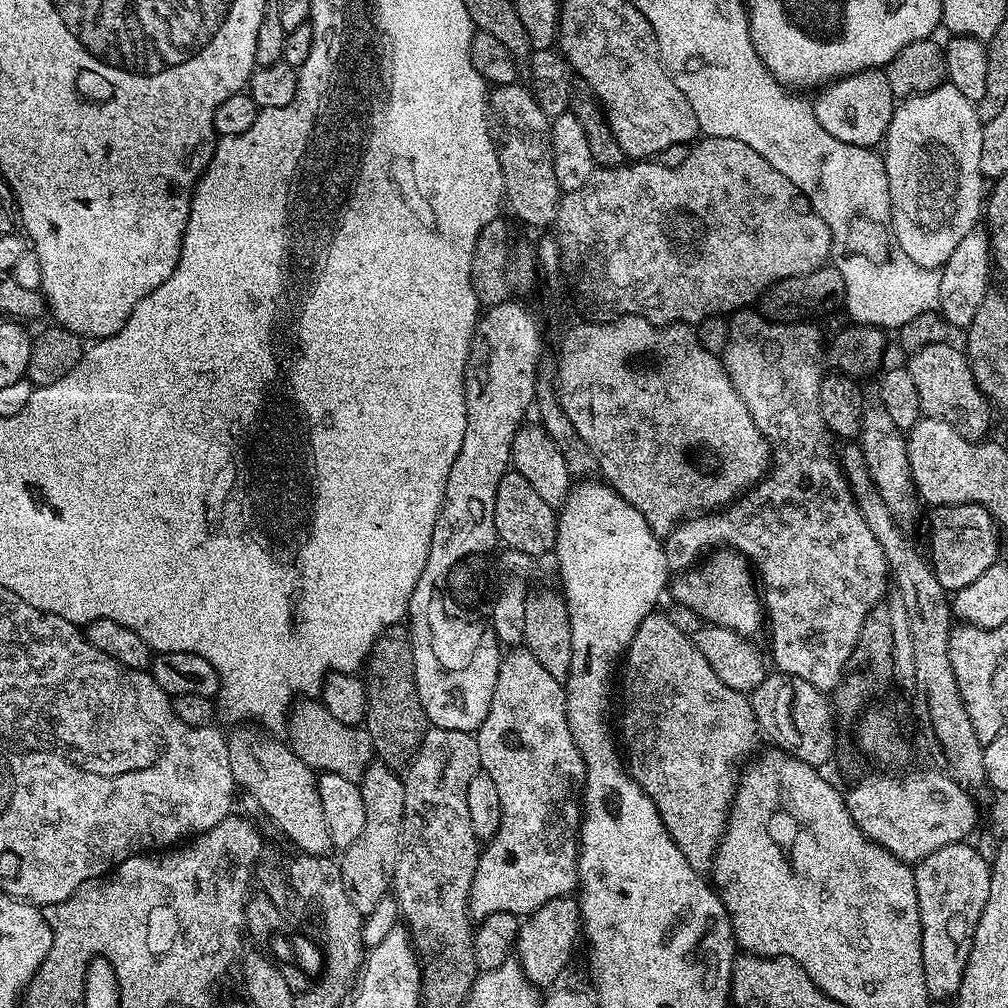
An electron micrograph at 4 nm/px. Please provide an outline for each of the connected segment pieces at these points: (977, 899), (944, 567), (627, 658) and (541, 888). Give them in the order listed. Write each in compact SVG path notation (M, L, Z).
M968 842L947 844L914 868L918 890L918 910L922 922L922 962L926 990L933 1001L951 1001L962 986L962 974L970 958L974 930L990 898L991 867Z
M977 504L940 506L933 512L936 513L932 516L932 572L945 592L954 594L970 586L970 582L975 582L997 563L1001 533L996 519Z
M660 610L642 618L642 626L634 630L634 638L622 657L622 672L623 668L624 681L618 684L618 740L628 774L654 802L670 838L686 856L686 862L696 873L707 873L728 827L728 814L738 795L736 760L744 760L757 751L758 729L751 699L743 692L730 690L730 686L714 674L710 662L702 658L695 639L671 625L670 618Z
M517 646L513 652L508 651L503 655L500 662L500 669L498 670L498 682L494 686L494 698L490 698L490 710L486 714L486 718L482 722L482 726L477 728L474 735L478 742L478 754L480 755L480 766L483 772L490 774L490 778L494 778L494 786L498 786L498 799L502 801L502 822L498 826L498 830L492 836L492 839L487 841L483 845L480 853L480 861L478 866L474 870L474 878L472 879L472 885L470 886L470 894L468 895L468 911L473 921L479 922L484 920L490 914L498 914L499 912L505 912L506 914L514 914L518 917L529 916L534 910L538 910L538 906L546 906L546 902L550 902L554 898L562 898L563 896L572 896L577 891L578 881L580 879L580 865L578 863L578 837L580 835L580 822L582 819L582 793L584 791L584 759L582 754L576 748L574 738L570 734L570 726L568 725L568 715L566 714L566 702L567 696L564 695L563 683L550 674L550 670L546 670L546 666L542 666L542 662L538 662L538 658L534 658L534 654L530 654L528 649L523 646Z

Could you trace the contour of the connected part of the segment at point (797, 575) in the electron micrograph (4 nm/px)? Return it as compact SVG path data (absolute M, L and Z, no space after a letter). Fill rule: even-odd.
M737 310L731 313L728 320L728 344L722 353L724 369L730 382L734 382L734 390L738 390L742 402L746 402L746 410L750 410L750 418L754 418L754 426L758 426L758 430L768 440L770 460L774 467L756 487L748 489L745 495L735 500L733 504L729 504L719 514L696 514L677 524L672 533L663 539L662 547L669 569L676 574L689 571L701 557L713 550L731 550L749 561L758 577L759 587L762 589L762 608L766 613L766 632L768 628L768 636L772 639L772 660L776 663L775 667L788 676L797 676L802 678L802 682L810 682L810 686L828 694L835 689L837 684L841 683L849 667L847 664L850 664L852 660L852 651L858 642L858 634L862 634L862 622L866 622L866 614L870 614L872 607L885 599L890 577L882 546L878 546L878 538L870 534L870 526L866 526L862 518L862 510L858 510L856 500L848 488L848 479L841 472L837 457L834 452L832 456L832 448L828 445L830 433L824 427L824 419L820 413L820 382L825 375L826 344L825 341L820 341L820 332L816 327L817 325L812 322L770 320L756 310Z

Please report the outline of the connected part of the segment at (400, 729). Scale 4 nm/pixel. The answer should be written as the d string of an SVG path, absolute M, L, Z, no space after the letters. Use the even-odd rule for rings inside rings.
M403 623L387 628L376 640L362 679L368 686L368 709L363 727L368 729L372 739L373 753L389 768L403 769L412 763L412 757L422 746L422 738L430 727L416 689L412 637Z

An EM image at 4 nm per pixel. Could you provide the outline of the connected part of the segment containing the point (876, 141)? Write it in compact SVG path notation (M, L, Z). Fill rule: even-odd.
M879 68L843 76L842 79L821 87L815 96L814 111L822 130L859 148L875 149L883 141L890 126L892 112L898 103L898 98L890 90L887 71Z

